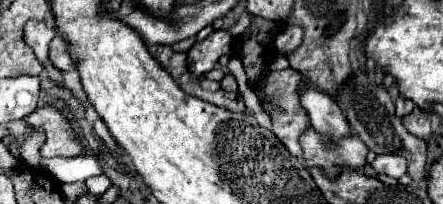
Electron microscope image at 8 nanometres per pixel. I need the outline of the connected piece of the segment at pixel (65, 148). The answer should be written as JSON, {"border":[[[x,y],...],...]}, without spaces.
{"border":[[[44,105],[44,107],[38,107],[32,115],[24,117],[24,121],[32,129],[44,129],[46,141],[40,147],[42,157],[84,155],[84,147],[80,143],[80,137],[72,131],[72,125],[64,117],[62,109],[56,109],[54,105]]]}

